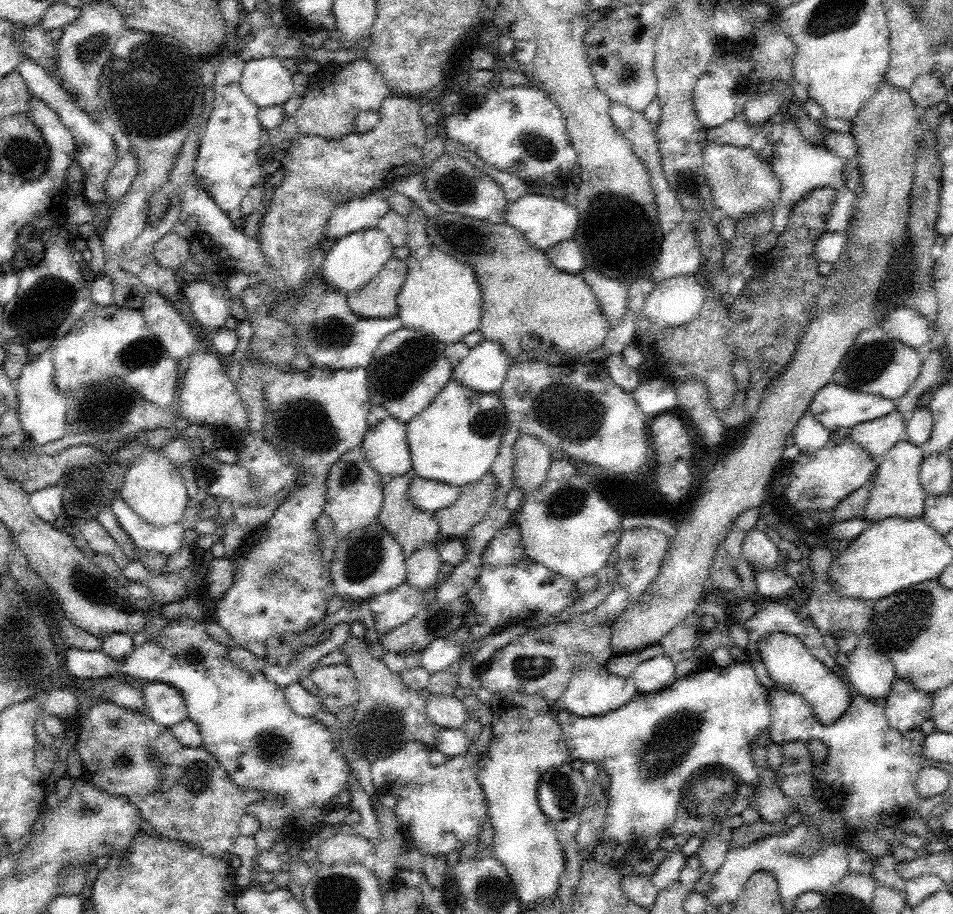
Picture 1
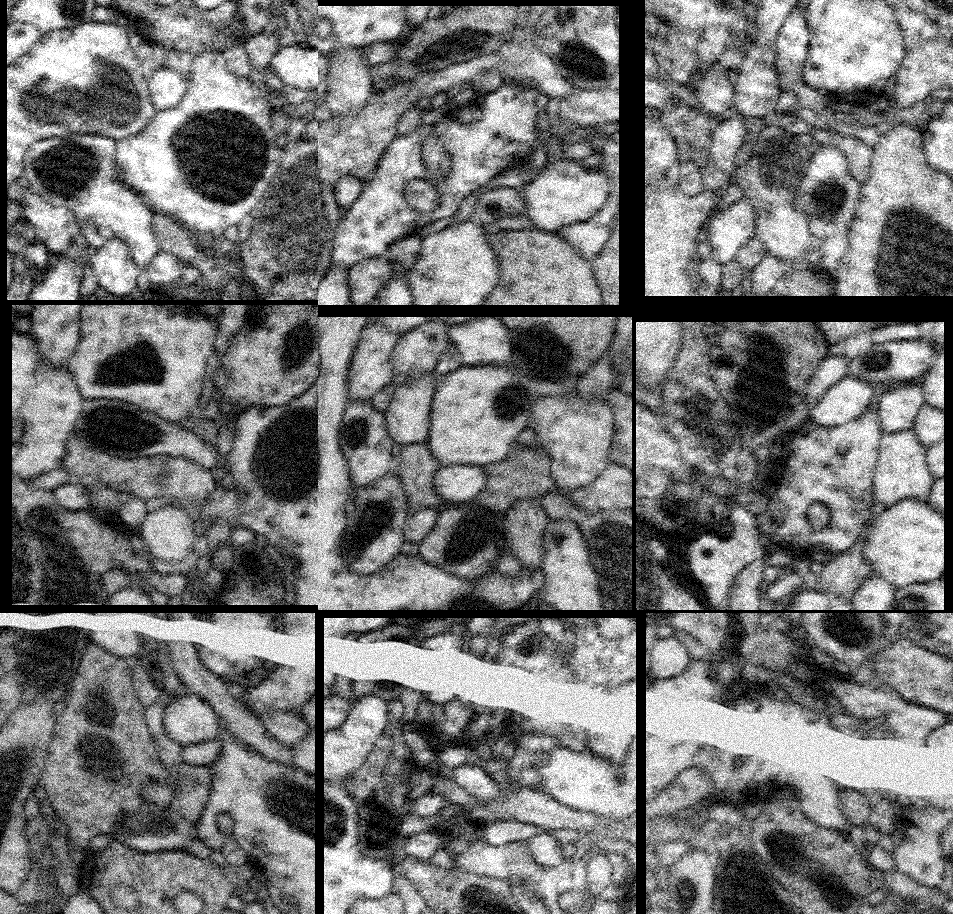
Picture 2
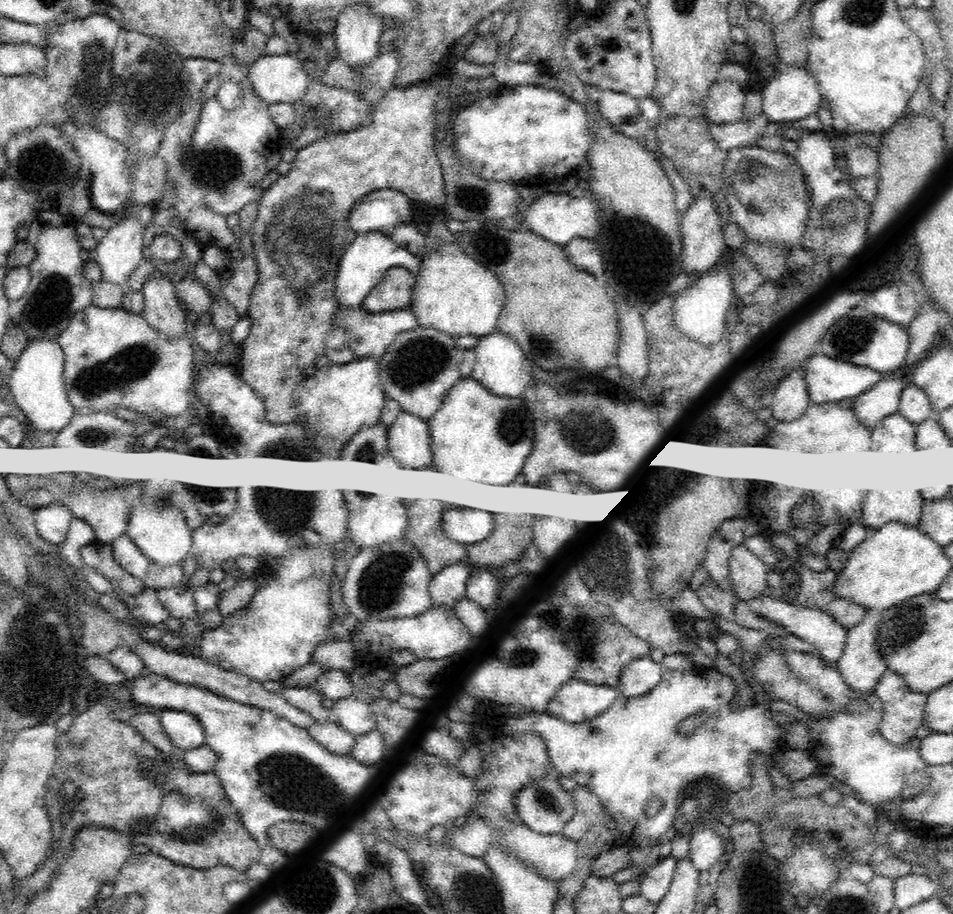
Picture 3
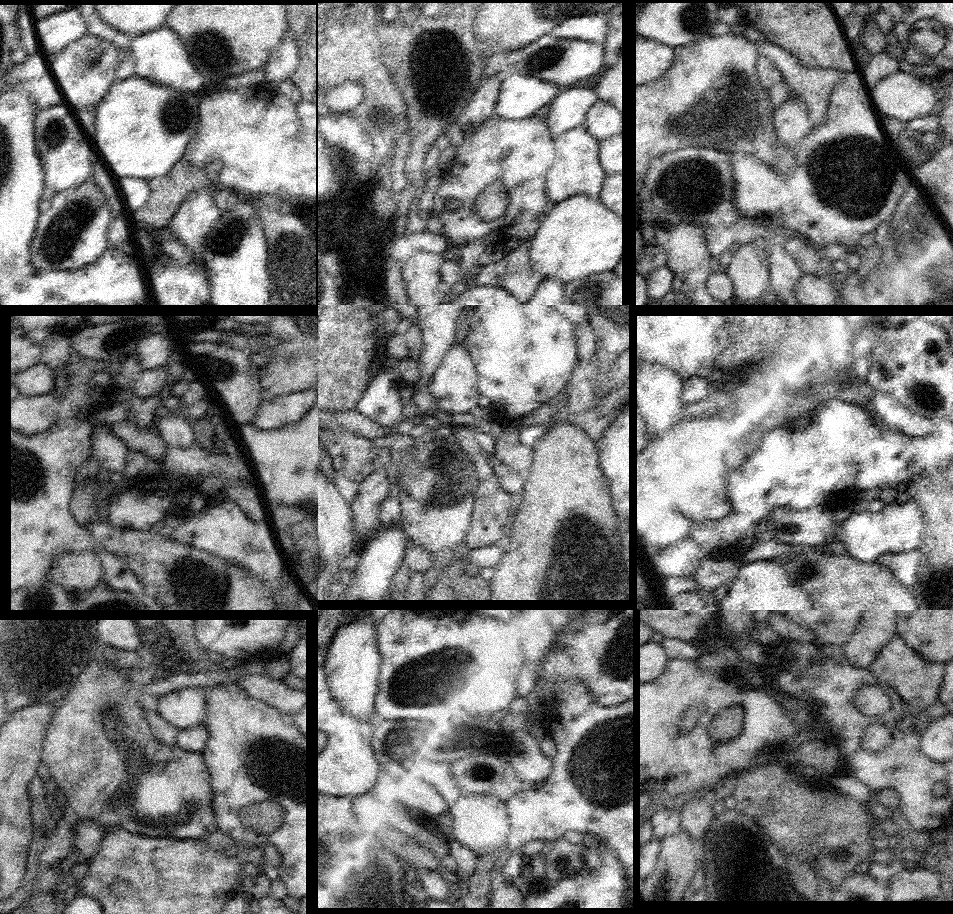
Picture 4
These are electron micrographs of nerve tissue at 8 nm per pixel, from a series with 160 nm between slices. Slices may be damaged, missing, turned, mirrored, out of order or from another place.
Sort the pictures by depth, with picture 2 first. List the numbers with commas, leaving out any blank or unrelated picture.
2, 4, 3, 1

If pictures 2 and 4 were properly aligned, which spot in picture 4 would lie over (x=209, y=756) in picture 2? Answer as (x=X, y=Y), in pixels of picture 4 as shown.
(x=213, y=744)

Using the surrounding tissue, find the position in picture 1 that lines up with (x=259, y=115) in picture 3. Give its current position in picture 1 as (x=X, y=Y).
(x=256, y=118)

